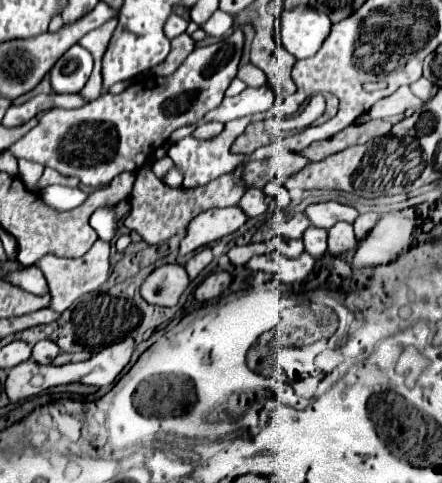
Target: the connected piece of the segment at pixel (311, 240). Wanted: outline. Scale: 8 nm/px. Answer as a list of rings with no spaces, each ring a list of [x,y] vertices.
[[[310,227],[306,233],[304,233],[304,247],[306,251],[314,257],[314,259],[322,259],[326,249],[328,249],[328,231],[324,229],[318,229],[318,227]]]

